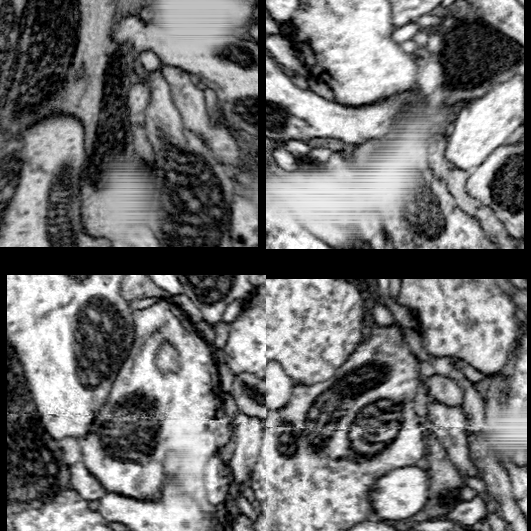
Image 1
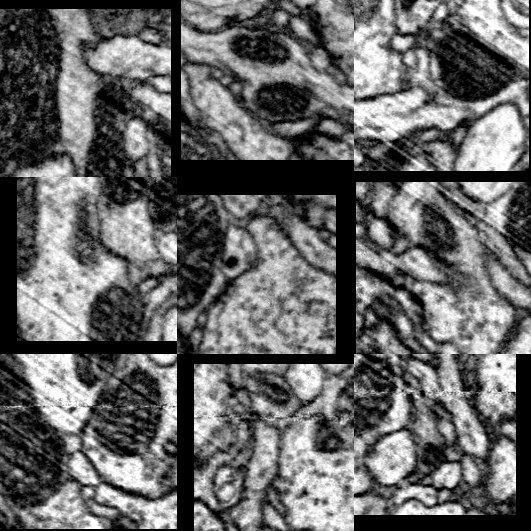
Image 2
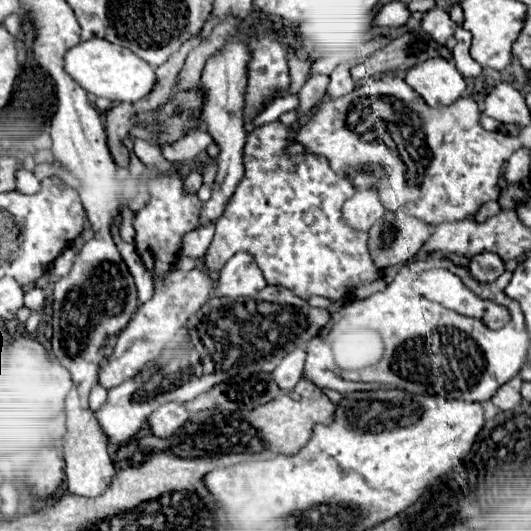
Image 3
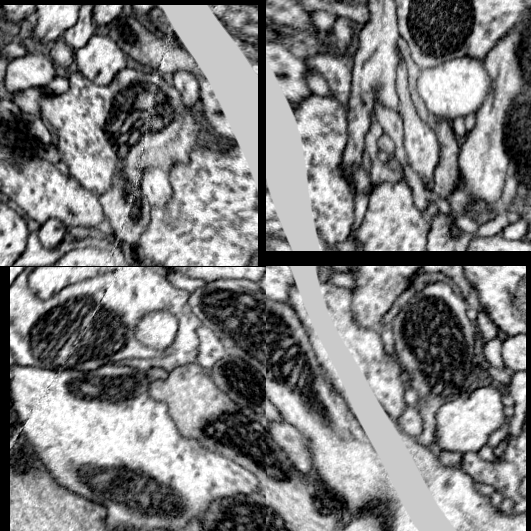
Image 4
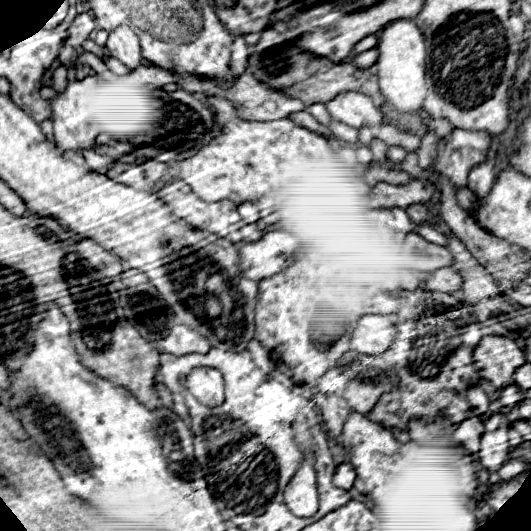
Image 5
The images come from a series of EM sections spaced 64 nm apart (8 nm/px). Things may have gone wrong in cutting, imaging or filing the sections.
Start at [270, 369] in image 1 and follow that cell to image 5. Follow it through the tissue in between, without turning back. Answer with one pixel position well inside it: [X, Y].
[373, 337]

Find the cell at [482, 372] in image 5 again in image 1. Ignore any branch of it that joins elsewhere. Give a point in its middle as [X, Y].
[397, 494]

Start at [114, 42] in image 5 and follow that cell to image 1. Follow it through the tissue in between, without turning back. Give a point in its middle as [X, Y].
[278, 4]

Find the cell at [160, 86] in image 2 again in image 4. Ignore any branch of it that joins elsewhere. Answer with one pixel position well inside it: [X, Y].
[408, 421]

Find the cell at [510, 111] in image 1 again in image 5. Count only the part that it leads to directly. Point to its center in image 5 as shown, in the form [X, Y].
[401, 70]

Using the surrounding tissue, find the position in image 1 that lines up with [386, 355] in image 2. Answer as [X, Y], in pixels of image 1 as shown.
[397, 393]

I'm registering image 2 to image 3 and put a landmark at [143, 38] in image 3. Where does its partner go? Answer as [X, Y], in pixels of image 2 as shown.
[515, 205]

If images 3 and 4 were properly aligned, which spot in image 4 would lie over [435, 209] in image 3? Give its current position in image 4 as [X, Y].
[105, 183]

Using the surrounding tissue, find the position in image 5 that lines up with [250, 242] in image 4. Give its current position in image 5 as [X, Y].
[298, 256]

